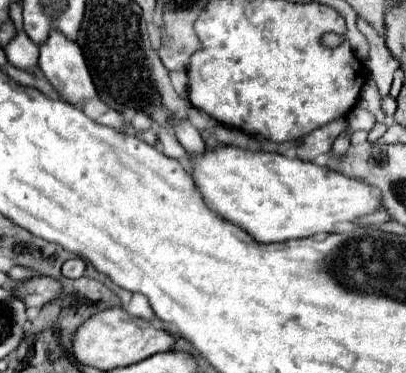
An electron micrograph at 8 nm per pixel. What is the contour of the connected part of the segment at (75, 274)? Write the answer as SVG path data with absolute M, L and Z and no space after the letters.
M75 257L75 259L69 259L63 263L63 277L67 279L79 279L85 271L85 261L81 257Z

